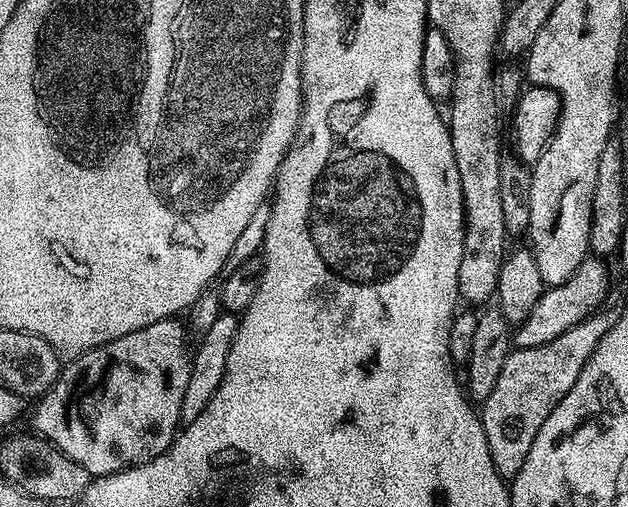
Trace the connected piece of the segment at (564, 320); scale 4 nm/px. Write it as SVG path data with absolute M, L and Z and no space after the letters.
M589 258L574 270L574 274L566 282L545 287L544 293L534 302L534 310L514 328L514 344L516 348L530 346L546 346L546 342L554 342L558 334L566 334L572 326L588 319L605 303L610 288L610 268L603 259Z

